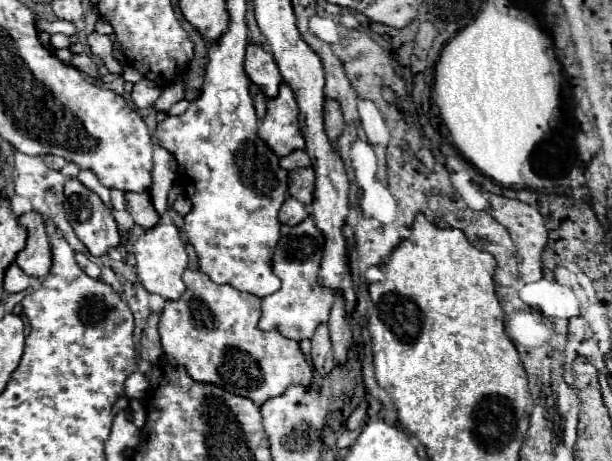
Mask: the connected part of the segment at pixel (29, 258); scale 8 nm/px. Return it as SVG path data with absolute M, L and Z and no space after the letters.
M26 212L18 218L18 224L26 228L28 238L26 238L26 246L16 254L16 264L28 276L34 278L48 276L52 266L52 252L42 216L38 212Z

